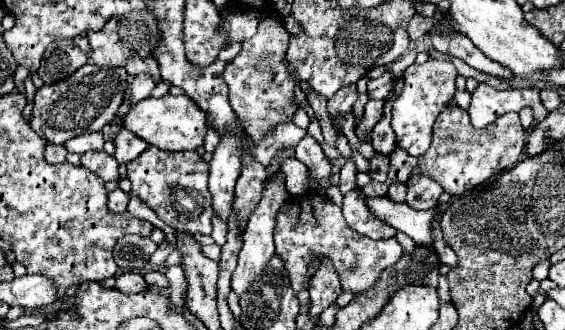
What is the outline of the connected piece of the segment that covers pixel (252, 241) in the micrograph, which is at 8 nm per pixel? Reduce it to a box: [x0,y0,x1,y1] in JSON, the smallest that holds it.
[231,177,291,297]

